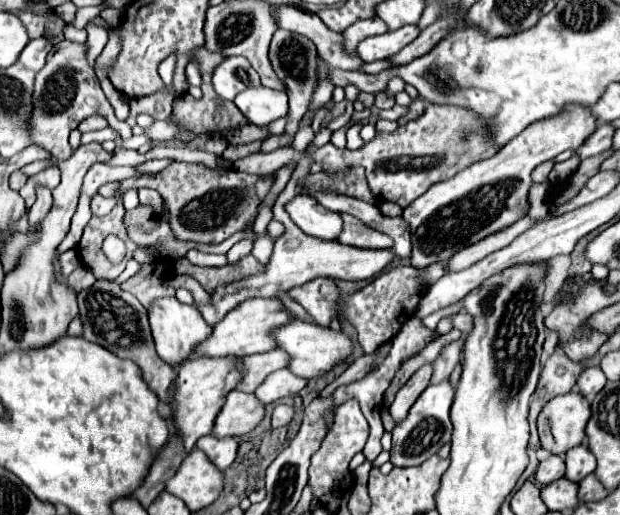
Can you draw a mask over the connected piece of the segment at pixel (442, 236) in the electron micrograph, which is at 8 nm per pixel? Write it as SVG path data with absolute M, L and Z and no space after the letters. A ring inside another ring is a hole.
M572 103L564 111L548 119L540 119L526 127L516 139L506 143L494 157L484 159L456 173L448 181L440 181L420 195L412 205L404 209L404 219L412 227L412 267L428 267L438 261L448 261L454 253L480 239L512 225L524 211L528 191L532 187L530 173L538 163L554 159L556 153L566 149L576 151L596 131L598 119L590 107Z

